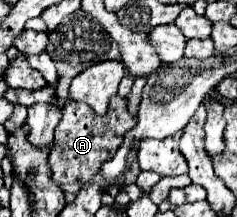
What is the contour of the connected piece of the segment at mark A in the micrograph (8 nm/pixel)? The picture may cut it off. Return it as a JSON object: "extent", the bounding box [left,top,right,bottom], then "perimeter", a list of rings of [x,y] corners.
{"extent":[48,95,136,195],"perimeter":[[[114,95],[114,99],[110,99],[108,113],[102,117],[94,115],[94,111],[86,107],[86,103],[68,101],[62,109],[62,119],[54,131],[54,151],[50,151],[48,157],[54,183],[64,193],[76,195],[86,183],[90,183],[90,179],[94,179],[102,163],[114,157],[114,151],[122,145],[124,133],[130,131],[134,123],[136,123],[136,115],[128,111],[128,101],[124,97]]]}

